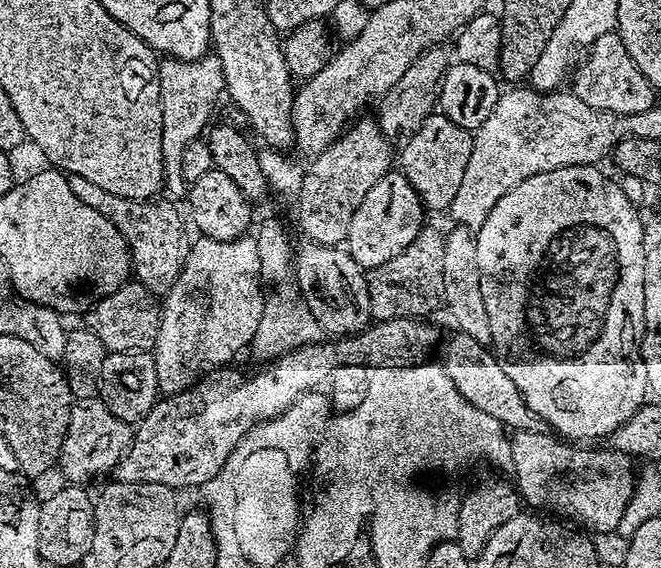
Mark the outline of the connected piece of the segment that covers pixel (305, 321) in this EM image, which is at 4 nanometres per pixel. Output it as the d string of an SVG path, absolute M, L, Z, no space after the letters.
M276 220L262 221L260 229L254 232L254 239L258 246L260 276L267 283L269 280L270 283L276 284L276 289L272 293L269 291L264 297L262 318L258 322L258 330L250 345L250 352L253 352L260 362L271 362L277 356L293 352L296 348L307 344L319 344L322 340L318 322L314 322L314 314L310 314L299 288L291 279L284 280L284 268L291 269L294 264L294 246L285 236L283 226Z

